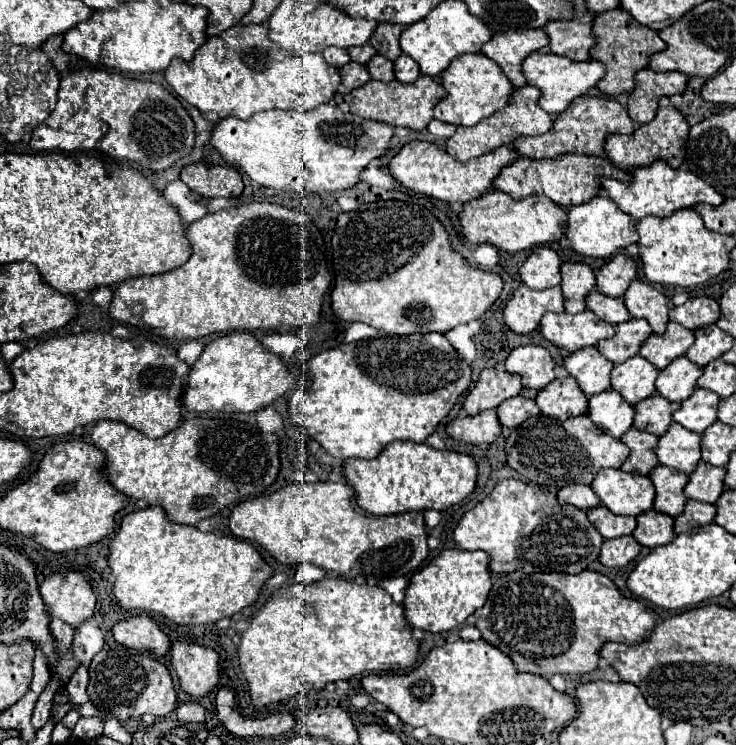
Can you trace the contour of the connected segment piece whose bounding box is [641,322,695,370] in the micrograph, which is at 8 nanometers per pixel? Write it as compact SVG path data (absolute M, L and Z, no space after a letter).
M669 322L665 334L651 334L647 342L643 342L641 356L649 360L651 364L655 364L659 370L663 370L675 358L683 356L691 348L693 342L695 342L695 336L689 328Z

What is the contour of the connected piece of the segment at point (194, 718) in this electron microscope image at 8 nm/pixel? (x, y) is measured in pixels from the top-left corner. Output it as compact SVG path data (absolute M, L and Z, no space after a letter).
M193 700L183 702L175 714L177 714L179 722L183 722L183 724L199 724L205 720L205 708Z

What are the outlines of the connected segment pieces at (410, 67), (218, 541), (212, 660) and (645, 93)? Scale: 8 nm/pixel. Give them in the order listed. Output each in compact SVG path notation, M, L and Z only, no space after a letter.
M401 54L395 60L395 76L399 82L415 82L421 76L419 64L413 58L409 58L407 54Z
M157 506L131 512L123 518L109 544L109 566L115 574L113 594L123 610L157 612L177 624L215 624L221 618L231 618L257 600L261 588L273 574L271 566L253 544L233 536L217 536L213 532L201 532L195 526L177 524Z
M173 640L169 654L171 666L181 680L181 690L193 700L209 694L219 684L219 656L215 650Z
M645 68L635 74L637 88L629 96L629 116L633 122L645 124L655 118L659 98L683 94L687 88L687 76L681 72L657 74L651 68Z

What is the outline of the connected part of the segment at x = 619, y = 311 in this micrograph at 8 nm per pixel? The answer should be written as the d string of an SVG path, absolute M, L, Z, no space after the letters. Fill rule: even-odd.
M593 290L587 296L587 308L593 310L601 320L605 320L613 326L631 320L631 314L627 312L627 306L623 304L623 298L611 298L611 296L605 296L597 290Z

